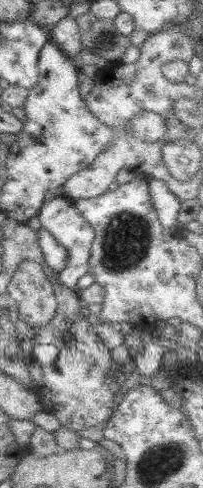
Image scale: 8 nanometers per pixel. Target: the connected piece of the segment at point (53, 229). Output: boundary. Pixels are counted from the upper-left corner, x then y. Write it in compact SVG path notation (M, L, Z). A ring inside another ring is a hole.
M66 196L55 197L44 203L36 215L43 228L67 250L69 259L67 265L58 272L58 280L69 289L77 290L78 281L89 271L90 249L94 238L94 229L81 217L74 201Z

